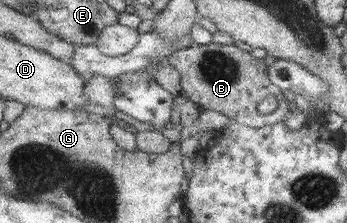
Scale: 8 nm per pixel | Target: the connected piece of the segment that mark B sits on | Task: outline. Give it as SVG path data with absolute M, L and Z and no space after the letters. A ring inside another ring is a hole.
M194 42L170 53L166 62L180 73L180 94L199 105L201 110L220 112L239 124L258 129L275 126L290 115L288 100L284 98L282 89L270 80L269 66L264 59L254 58L233 44ZM268 96L276 97L279 106L272 114L263 115L258 112L258 104Z

